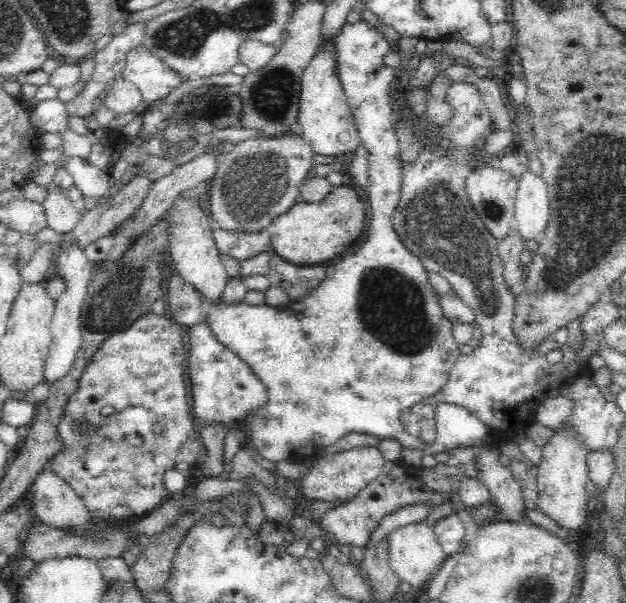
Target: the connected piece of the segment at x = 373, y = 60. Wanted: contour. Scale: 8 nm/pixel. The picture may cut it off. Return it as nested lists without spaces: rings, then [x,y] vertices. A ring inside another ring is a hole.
[[[367,21],[345,22],[333,40],[322,40],[316,52],[325,48],[329,41],[336,55],[338,76],[355,118],[361,145],[368,150],[370,222],[367,238],[361,242],[359,250],[339,259],[330,261],[326,267],[326,277],[321,284],[296,301],[289,301],[283,309],[263,305],[249,305],[244,300],[233,304],[219,298],[217,302],[206,304],[205,322],[215,333],[215,339],[232,350],[249,369],[261,380],[267,389],[267,400],[255,410],[255,414],[245,418],[246,438],[267,460],[287,460],[300,462],[318,456],[327,446],[335,444],[339,438],[350,432],[373,434],[377,438],[394,438],[407,448],[419,448],[424,454],[447,452],[451,448],[473,447],[479,440],[489,436],[490,427],[476,414],[464,406],[442,402],[436,408],[436,437],[433,442],[422,442],[410,435],[401,424],[400,413],[405,408],[439,392],[449,378],[455,360],[462,356],[452,334],[451,322],[441,313],[437,303],[437,293],[427,278],[428,270],[399,239],[391,225],[391,214],[400,202],[401,159],[399,144],[394,132],[390,90],[396,80],[397,70],[383,64],[383,58],[390,48],[389,41],[378,28]],[[373,340],[380,340],[387,352],[361,354],[365,348],[373,348]]]

